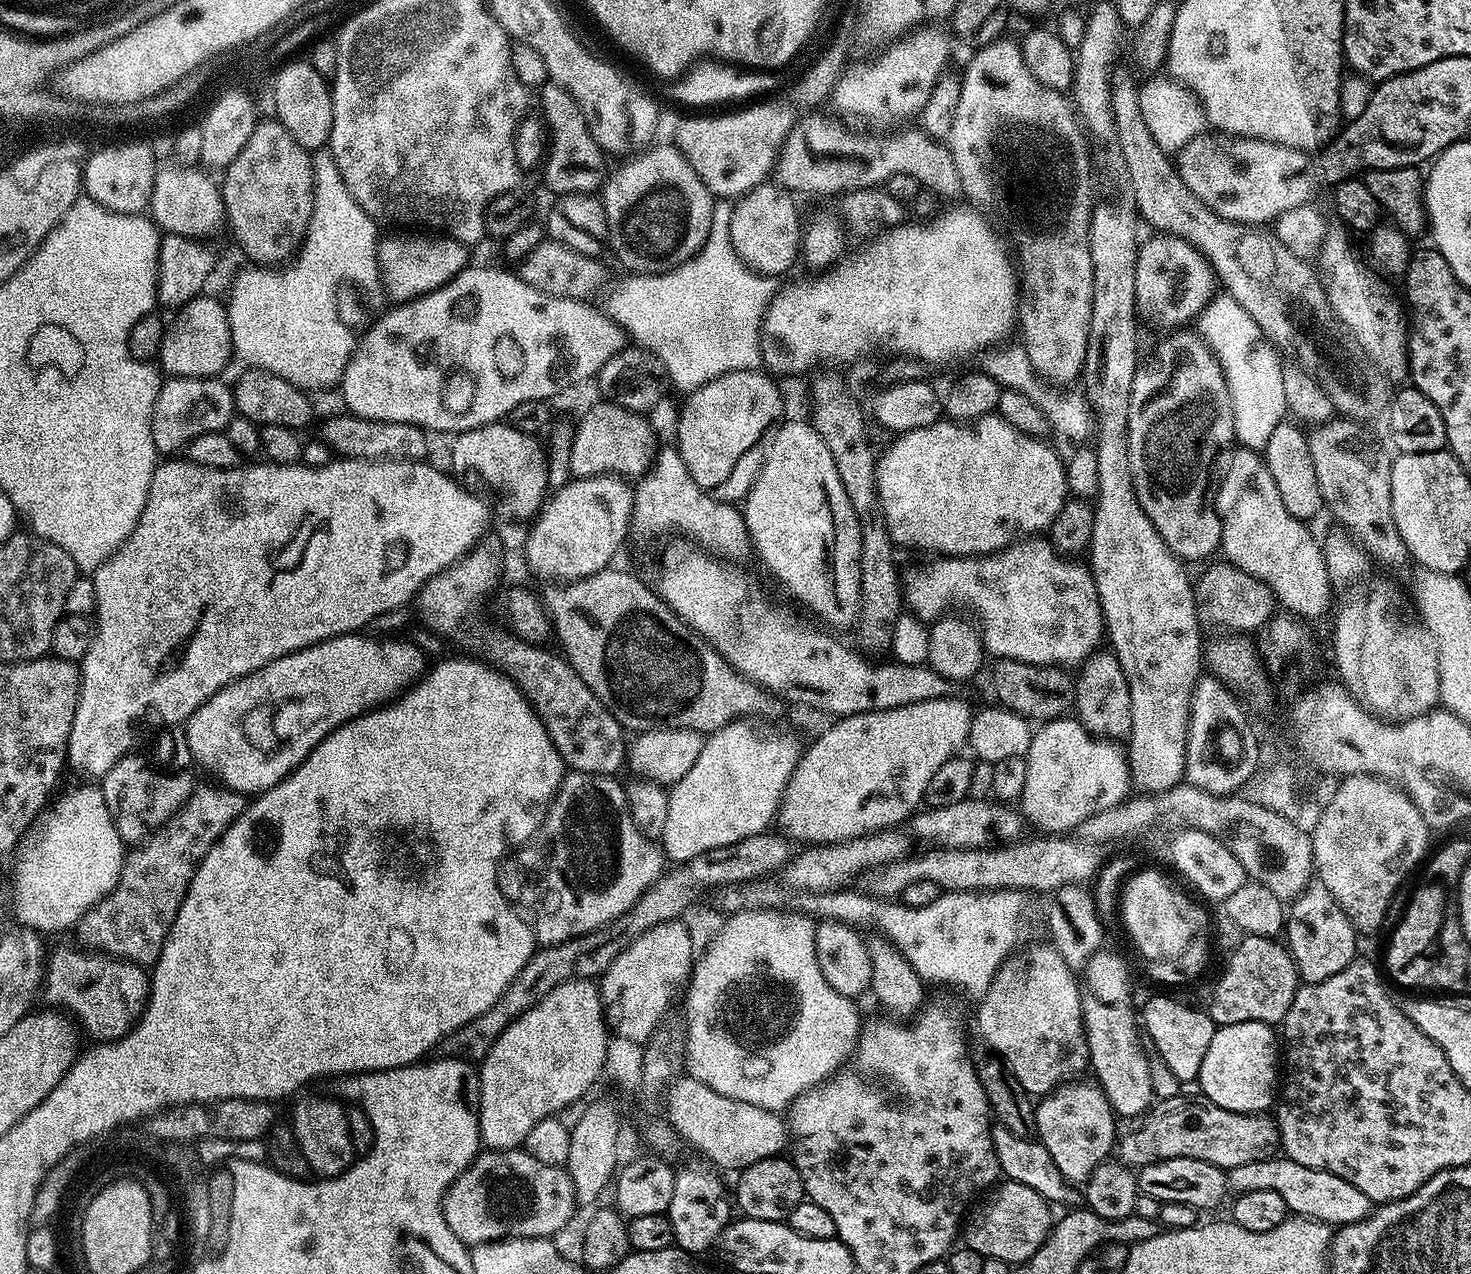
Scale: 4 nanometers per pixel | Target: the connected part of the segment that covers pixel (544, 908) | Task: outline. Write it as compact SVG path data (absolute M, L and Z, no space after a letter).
M569 771L548 807L535 841L536 852L529 854L528 865L516 888L521 902L532 911L530 923L536 933L537 945L561 944L606 927L611 920L626 914L665 871L663 851L657 841L646 838L646 834L634 826L634 818L630 818L628 809L628 793L625 785L618 781L611 776Z

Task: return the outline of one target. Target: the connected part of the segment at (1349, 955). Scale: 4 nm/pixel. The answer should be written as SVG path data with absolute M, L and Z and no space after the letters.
M1318 882L1308 885L1308 888L1297 900L1291 901L1286 912L1286 947L1296 963L1301 981L1305 984L1322 982L1338 970L1342 970L1351 960L1357 959L1356 939L1358 933L1350 918L1338 906L1338 902Z

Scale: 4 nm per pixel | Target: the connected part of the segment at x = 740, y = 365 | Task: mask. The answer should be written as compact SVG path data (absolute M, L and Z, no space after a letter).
M720 198L713 203L708 241L692 259L668 272L625 275L625 280L618 281L616 285L613 283L606 292L608 317L626 333L633 345L652 353L660 360L671 387L676 387L675 391L681 392L680 394L698 390L706 386L706 382L727 372L752 368L756 370L762 364L760 327L764 321L764 312L778 291L778 284L773 277L761 276L759 272L747 268L742 258L738 258L730 242L732 206L733 201L728 198Z

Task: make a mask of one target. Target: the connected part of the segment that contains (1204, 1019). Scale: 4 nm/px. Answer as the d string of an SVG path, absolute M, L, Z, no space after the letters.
M1152 996L1149 998L1148 1001L1144 1004L1144 1012L1142 1008L1142 1028L1143 1031L1146 1033L1147 1039L1150 1041L1152 1039L1152 1044L1156 1047L1156 1052L1160 1055L1160 1060L1162 1063L1165 1064L1166 1067L1169 1068L1170 1071L1173 1072L1174 1075L1177 1076L1180 1080L1192 1080L1195 1081L1200 1074L1200 1067L1202 1066L1202 1058L1206 1058L1206 1050L1210 1046L1210 1038L1214 1038L1214 1034L1216 1033L1217 1025L1212 1020L1212 1017L1208 1015L1207 1011L1201 1010L1200 1012L1196 1008L1191 1008L1188 1004L1183 1004L1180 1000L1171 1000L1168 996Z

